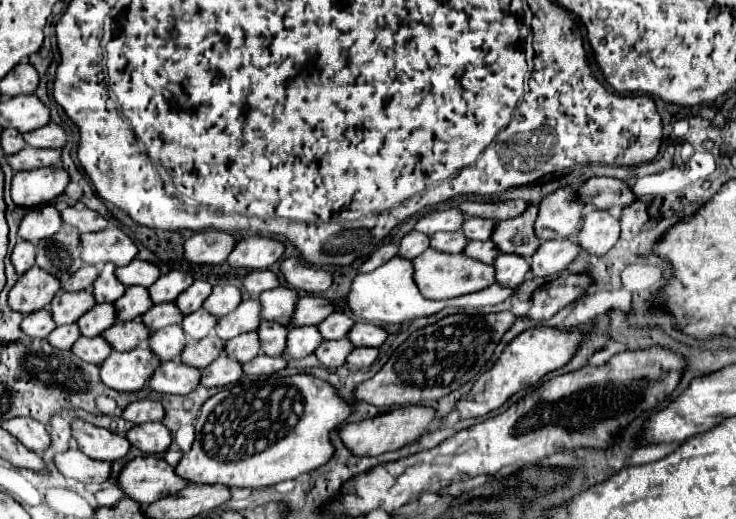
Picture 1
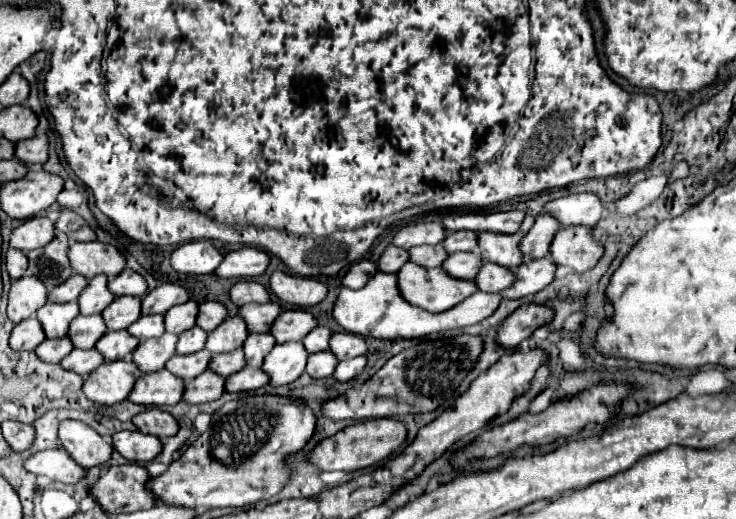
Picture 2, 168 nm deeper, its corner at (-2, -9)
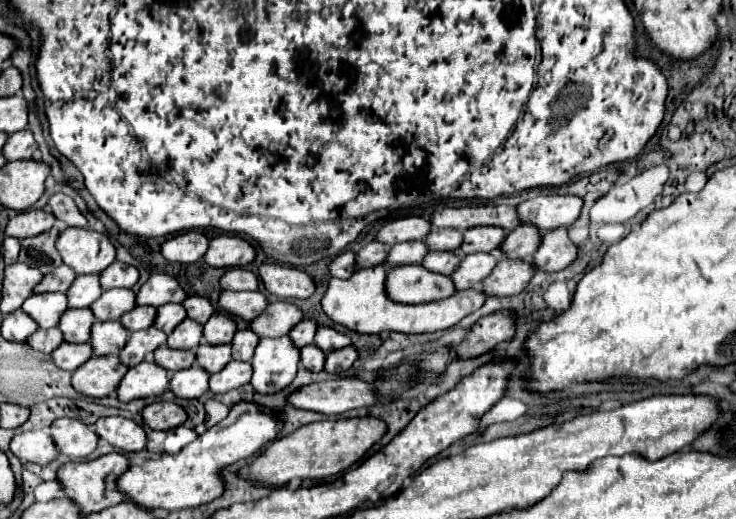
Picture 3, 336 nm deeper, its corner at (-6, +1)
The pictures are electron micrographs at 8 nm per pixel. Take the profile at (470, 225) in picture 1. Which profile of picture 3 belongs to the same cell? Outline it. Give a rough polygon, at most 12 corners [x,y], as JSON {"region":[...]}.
{"region":[[430,230],[424,242],[440,252],[460,248],[460,230]]}

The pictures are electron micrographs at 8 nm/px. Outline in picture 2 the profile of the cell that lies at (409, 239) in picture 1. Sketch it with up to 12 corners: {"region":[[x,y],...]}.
{"region":[[388,246],[378,260],[380,272],[398,272],[408,250]]}

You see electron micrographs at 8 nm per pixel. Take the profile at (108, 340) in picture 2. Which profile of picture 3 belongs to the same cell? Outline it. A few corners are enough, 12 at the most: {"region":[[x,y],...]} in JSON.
{"region":[[94,322],[96,356],[118,354],[128,340],[120,322]]}

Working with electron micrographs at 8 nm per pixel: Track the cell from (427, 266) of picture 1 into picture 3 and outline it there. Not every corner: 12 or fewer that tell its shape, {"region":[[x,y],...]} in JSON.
{"region":[[422,266],[388,270],[392,302],[424,304],[452,296],[448,276]]}

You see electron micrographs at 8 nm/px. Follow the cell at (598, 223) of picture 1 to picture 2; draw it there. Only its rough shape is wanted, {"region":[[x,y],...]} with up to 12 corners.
{"region":[[592,228],[556,232],[550,256],[558,266],[586,272],[604,246]]}

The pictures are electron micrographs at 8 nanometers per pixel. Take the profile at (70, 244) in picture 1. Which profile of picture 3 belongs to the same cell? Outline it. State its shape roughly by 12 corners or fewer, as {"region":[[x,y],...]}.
{"region":[[64,228],[20,240],[18,260],[42,274],[62,264],[54,246]]}

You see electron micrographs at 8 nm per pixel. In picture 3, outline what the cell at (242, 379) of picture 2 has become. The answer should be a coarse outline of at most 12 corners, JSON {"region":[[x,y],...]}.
{"region":[[232,360],[210,376],[210,392],[224,394],[248,384],[252,366]]}

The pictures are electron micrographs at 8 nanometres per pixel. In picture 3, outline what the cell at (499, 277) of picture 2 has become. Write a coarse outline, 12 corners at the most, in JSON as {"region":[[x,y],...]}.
{"region":[[488,252],[468,254],[450,274],[456,290],[476,288],[496,266]]}

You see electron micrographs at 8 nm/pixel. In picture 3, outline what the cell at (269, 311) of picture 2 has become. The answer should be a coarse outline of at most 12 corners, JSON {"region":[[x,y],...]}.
{"region":[[222,290],[218,306],[246,322],[268,306],[262,292]]}

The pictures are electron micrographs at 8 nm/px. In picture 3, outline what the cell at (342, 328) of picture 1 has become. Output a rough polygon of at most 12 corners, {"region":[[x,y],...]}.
{"region":[[302,320],[288,332],[296,348],[310,344],[316,334],[312,320]]}

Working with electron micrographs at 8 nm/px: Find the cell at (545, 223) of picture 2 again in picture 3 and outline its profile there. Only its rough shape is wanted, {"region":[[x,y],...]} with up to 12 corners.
{"region":[[532,226],[506,232],[500,252],[510,260],[530,260],[540,242]]}

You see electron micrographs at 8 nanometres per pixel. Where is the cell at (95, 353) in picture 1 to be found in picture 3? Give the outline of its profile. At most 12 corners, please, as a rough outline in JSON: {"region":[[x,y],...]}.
{"region":[[62,342],[50,358],[62,370],[74,372],[92,346]]}

